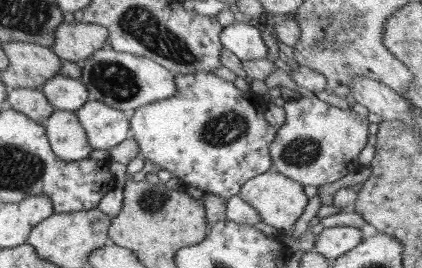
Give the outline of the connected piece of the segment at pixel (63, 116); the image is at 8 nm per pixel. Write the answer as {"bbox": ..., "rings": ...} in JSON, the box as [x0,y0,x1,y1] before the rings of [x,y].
{"bbox":[44,109,94,162],"rings":[[[56,109],[44,124],[52,151],[67,162],[83,160],[94,149],[76,113]]]}

